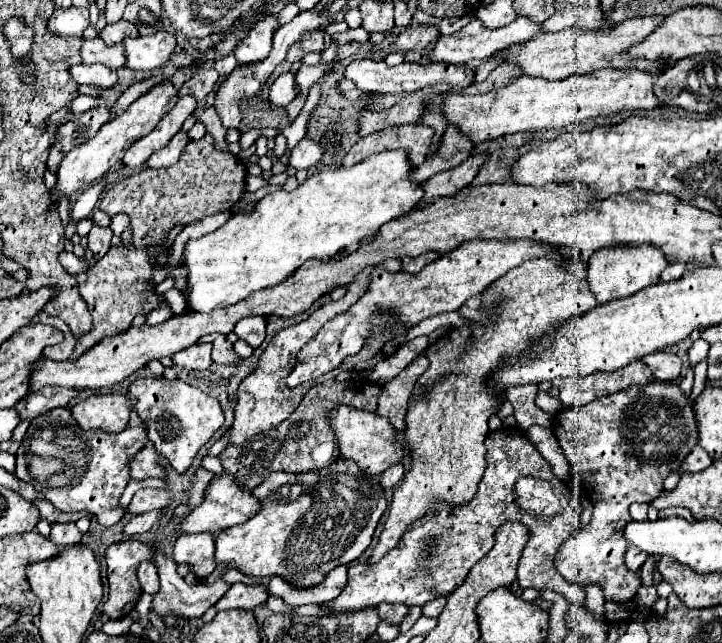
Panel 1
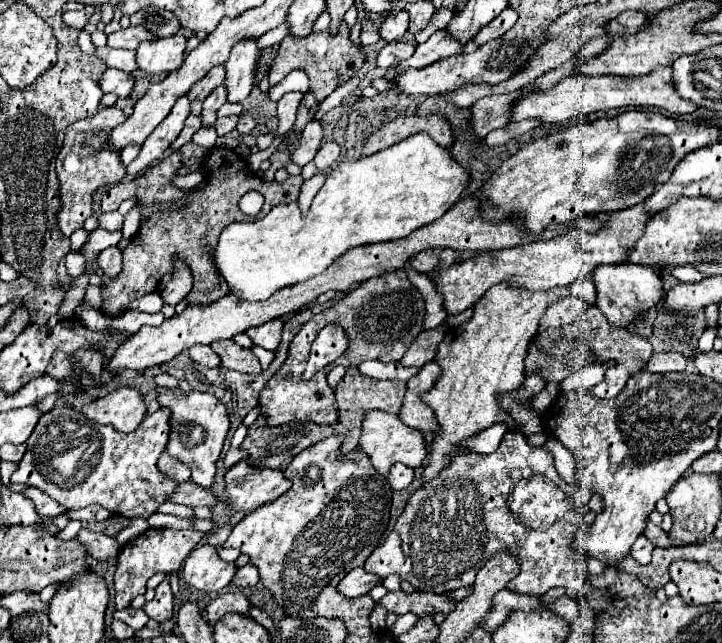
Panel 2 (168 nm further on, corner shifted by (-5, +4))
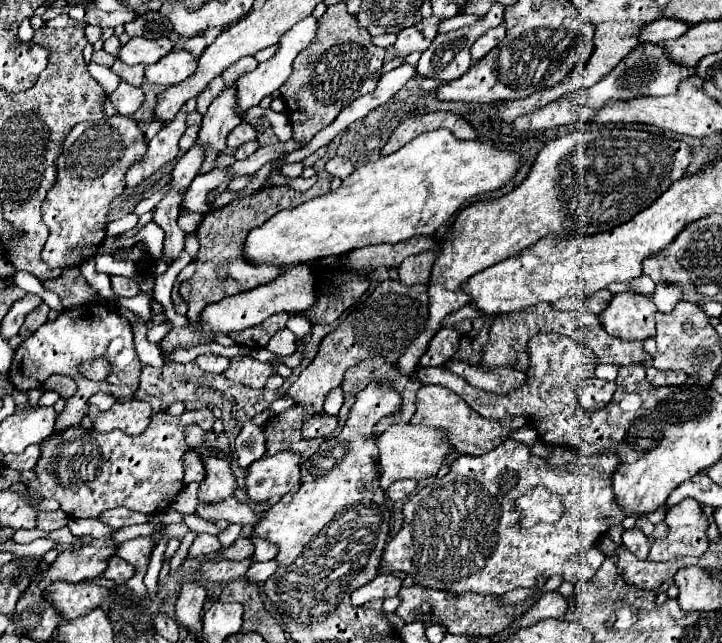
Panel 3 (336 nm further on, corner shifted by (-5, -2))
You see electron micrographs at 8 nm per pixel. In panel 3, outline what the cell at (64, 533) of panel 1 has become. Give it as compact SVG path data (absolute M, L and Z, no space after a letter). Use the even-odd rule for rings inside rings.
M111 556L111 558L109 558L109 566L107 566L107 570L103 572L105 578L115 580L117 584L123 584L123 582L129 580L133 574L135 574L135 568L133 568L129 562L125 562L123 558L119 558L119 556Z

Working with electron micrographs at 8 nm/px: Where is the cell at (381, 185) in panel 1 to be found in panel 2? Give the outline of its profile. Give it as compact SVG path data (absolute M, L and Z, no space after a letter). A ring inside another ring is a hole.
M419 132L373 156L363 156L353 162L341 162L337 170L327 176L323 188L313 198L307 214L299 210L297 202L291 202L273 206L271 212L261 220L229 224L219 236L219 242L213 250L213 260L217 272L227 280L231 294L249 302L265 300L279 288L305 282L313 274L319 274L329 266L329 262L335 262L349 248L399 240L409 236L413 230L431 224L459 200L461 192L469 186L469 182L469 170L455 162L451 150L437 146L437 142L429 138L429 134Z

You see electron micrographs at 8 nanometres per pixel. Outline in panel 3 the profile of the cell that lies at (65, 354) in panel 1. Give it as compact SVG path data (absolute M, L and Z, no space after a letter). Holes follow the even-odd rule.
M53 374L53 376L49 376L49 380L45 380L43 388L45 388L45 390L55 390L55 392L59 392L59 396L63 396L63 398L73 396L75 390L77 390L73 378L71 378L71 376L65 376L65 374Z

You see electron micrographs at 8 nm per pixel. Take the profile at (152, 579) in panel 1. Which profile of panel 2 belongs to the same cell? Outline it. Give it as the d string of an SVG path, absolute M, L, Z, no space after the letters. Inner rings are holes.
M163 580L155 588L155 598L151 602L145 602L143 610L149 618L157 620L159 624L173 618L173 594L171 594L171 588L169 588L169 580Z

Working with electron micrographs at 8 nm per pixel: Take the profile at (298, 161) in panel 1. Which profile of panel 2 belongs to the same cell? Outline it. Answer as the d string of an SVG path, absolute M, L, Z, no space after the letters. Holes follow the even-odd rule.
M323 142L323 146L319 148L313 162L315 162L317 170L323 172L323 170L331 168L337 162L337 158L339 158L339 144L337 142Z

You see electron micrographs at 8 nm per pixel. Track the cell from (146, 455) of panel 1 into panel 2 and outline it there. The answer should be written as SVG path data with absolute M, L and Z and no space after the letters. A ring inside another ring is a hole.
M163 452L161 458L159 458L159 466L161 470L165 470L167 476L183 482L183 480L189 480L191 478L191 468L187 464L183 464L181 460L173 458L169 452Z

